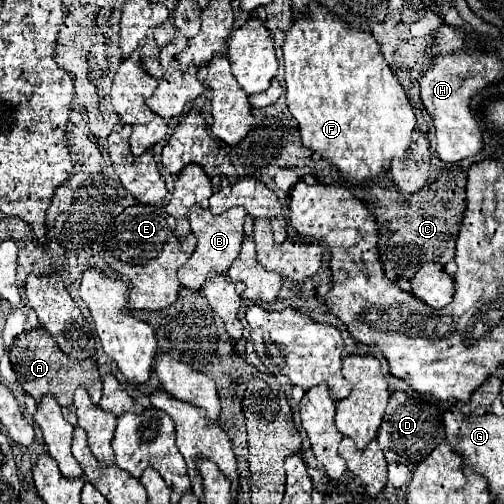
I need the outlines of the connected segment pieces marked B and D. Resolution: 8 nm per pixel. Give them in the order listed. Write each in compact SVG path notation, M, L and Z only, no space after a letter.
M192 205L192 209L188 209L188 221L190 221L192 233L198 237L198 245L192 257L184 263L184 267L178 269L178 279L184 287L200 289L210 271L218 271L218 273L228 271L232 261L240 253L240 245L244 239L244 231L242 231L244 219L246 219L246 211L242 207L232 207L220 215L214 215L210 213L210 209L202 209L200 205Z
M394 391L388 399L384 421L378 429L378 445L384 451L388 463L402 463L416 467L424 461L446 437L444 423L442 423L442 409L436 405L436 399L426 395L410 395L406 391Z

